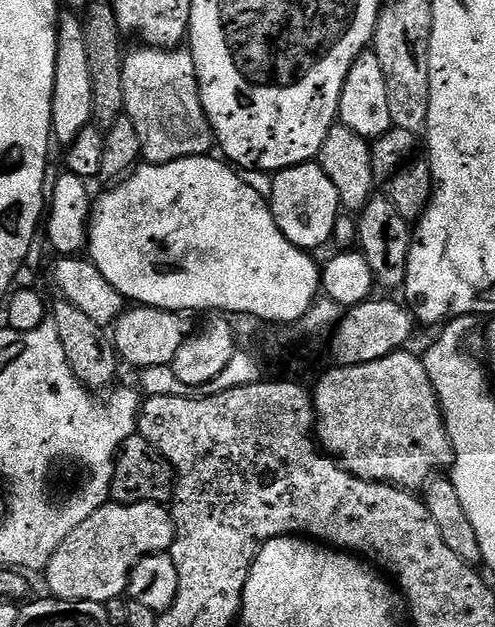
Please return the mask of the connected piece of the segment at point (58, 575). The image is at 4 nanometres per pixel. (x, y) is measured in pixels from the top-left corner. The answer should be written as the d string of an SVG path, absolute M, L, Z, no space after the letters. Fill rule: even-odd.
M140 502L130 506L106 504L95 512L95 516L87 516L63 544L51 556L49 565L43 571L45 582L49 585L48 593L54 598L62 598L64 602L99 602L109 604L112 598L124 595L129 589L129 573L149 554L163 554L173 545L173 516L162 503Z

